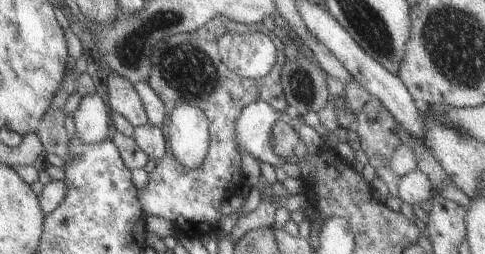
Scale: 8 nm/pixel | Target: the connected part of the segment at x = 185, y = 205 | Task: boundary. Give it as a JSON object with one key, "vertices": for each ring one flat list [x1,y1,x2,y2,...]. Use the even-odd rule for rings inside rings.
{"vertices":[[215,16,211,18,206,24,198,27,196,30,188,31,185,33,176,33,171,37,166,37,160,42,156,49,152,50,149,54,149,73,147,85,154,91,154,94,160,98,165,106,165,111,169,113,176,103,185,102,189,105,194,105,203,113,208,119,209,125,209,147,206,156,202,159,201,165,193,169,187,169,179,165,171,153,166,150,164,156,156,162,151,172,147,174,145,182,138,182,136,186,136,198,138,204,142,209,144,216,154,215,157,217,165,218,171,223,178,222,179,227,185,232,187,238,210,238,216,235,217,220,220,217,218,213,218,206,224,196,228,194,236,194,236,190,240,190,240,182,242,182,242,173,239,169,239,162,241,161,241,152,236,148,236,143,233,138,233,124,235,118,240,114,240,111,250,104,252,101,267,102,273,109,277,111,284,111,287,107,284,95,279,81,279,72,284,60,284,45,278,38,278,58,276,62,270,67,270,70,260,78,245,79,234,74,222,64,217,53,217,40,224,33,246,33,246,32,261,32,268,35,268,38,276,44,277,36,271,31,266,29,262,23,237,23,228,20,225,16]]}

